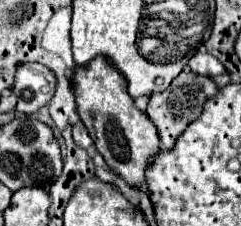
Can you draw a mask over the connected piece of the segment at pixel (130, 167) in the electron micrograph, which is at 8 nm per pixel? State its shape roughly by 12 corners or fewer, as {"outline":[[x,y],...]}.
{"outline":[[107,58],[73,66],[77,112],[103,160],[141,188],[159,136]]}

